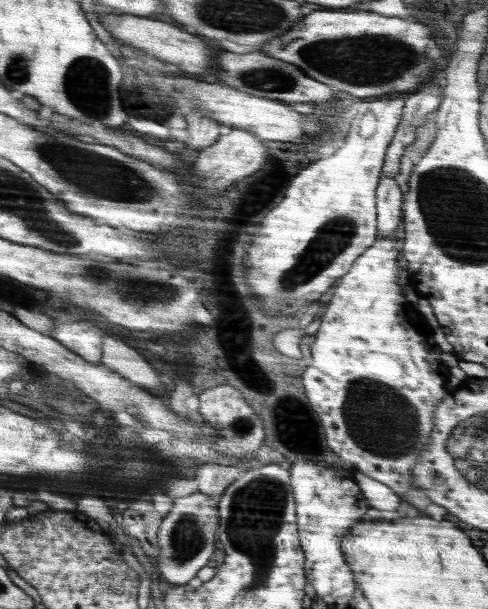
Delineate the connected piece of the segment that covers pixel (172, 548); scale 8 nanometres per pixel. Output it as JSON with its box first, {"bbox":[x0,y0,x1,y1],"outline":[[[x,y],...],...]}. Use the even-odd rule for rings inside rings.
{"bbox":[155,492,220,585],"outline":[[[196,492],[174,500],[171,512],[163,518],[157,531],[159,555],[155,566],[161,575],[162,582],[170,585],[183,585],[195,578],[199,569],[217,561],[220,555],[218,544],[218,501],[207,498],[205,494]]]}

